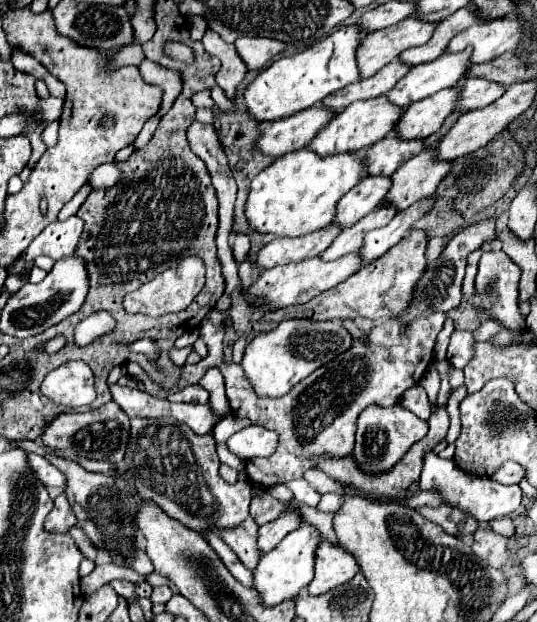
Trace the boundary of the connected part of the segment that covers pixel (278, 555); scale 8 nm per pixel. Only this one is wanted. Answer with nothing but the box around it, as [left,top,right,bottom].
[252,523,322,605]

